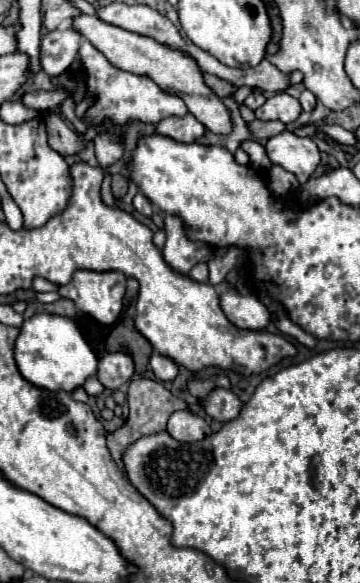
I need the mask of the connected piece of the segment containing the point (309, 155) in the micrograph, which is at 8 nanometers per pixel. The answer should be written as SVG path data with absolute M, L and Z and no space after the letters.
M283 131L265 143L265 151L273 165L291 171L299 183L307 183L317 165L321 163L319 149L311 137L299 137L291 131Z

